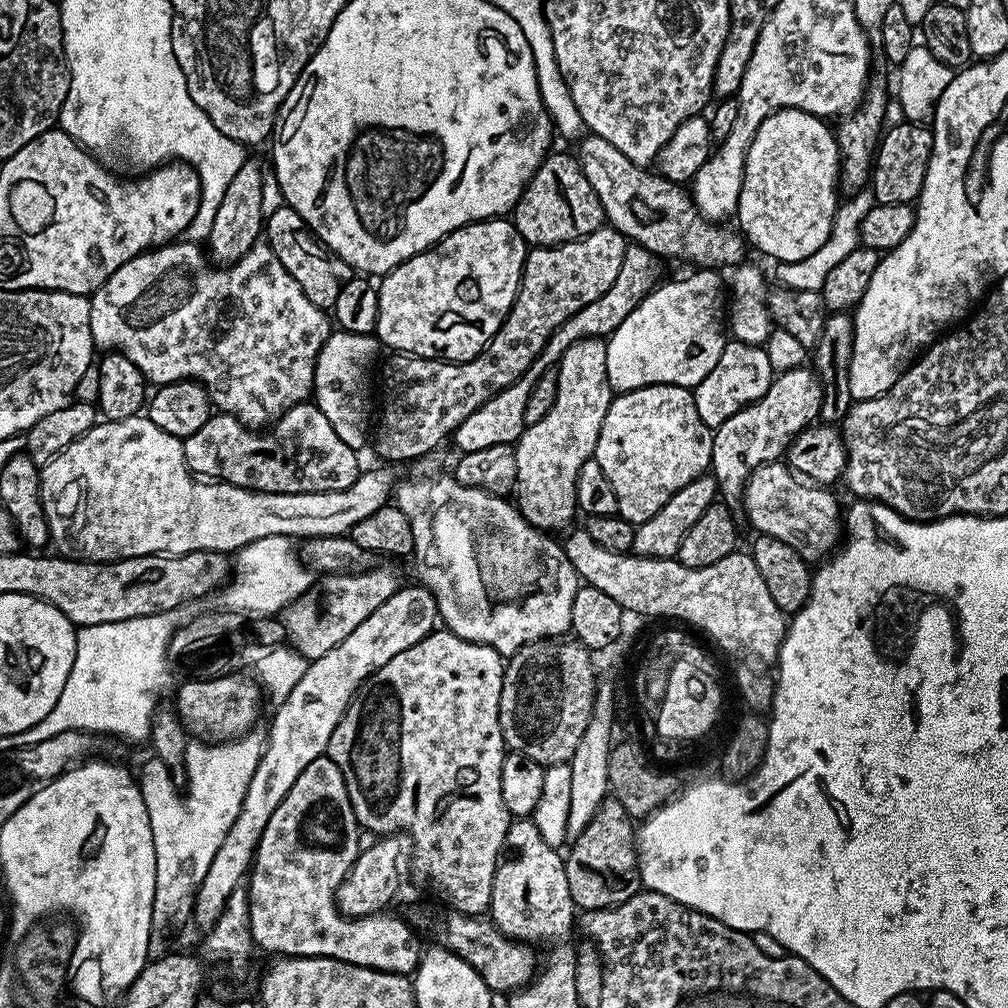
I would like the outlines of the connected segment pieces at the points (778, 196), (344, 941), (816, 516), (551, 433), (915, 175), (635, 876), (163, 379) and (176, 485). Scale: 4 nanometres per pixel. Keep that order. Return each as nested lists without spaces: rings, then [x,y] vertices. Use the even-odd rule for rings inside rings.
[[[779,108],[760,123],[754,142],[750,142],[734,216],[740,219],[738,228],[745,241],[751,247],[753,244],[762,255],[769,256],[772,262],[798,262],[810,258],[810,254],[830,238],[832,219],[838,207],[836,192],[840,179],[840,151],[835,131],[824,124],[827,123],[821,117],[806,110]]]
[[[326,754],[314,759],[314,762],[310,762],[310,766],[306,766],[302,774],[295,779],[294,786],[290,787],[289,793],[279,803],[274,814],[271,815],[266,828],[262,832],[261,840],[257,844],[254,867],[250,872],[252,888],[249,887],[247,889],[250,934],[252,935],[253,945],[257,949],[265,948],[268,952],[276,952],[272,954],[280,958],[290,956],[325,956],[331,960],[350,962],[354,966],[366,966],[367,968],[382,970],[390,974],[402,974],[403,976],[411,977],[415,973],[420,966],[422,947],[420,948],[419,938],[412,933],[415,932],[413,925],[409,924],[403,915],[388,916],[389,914],[377,914],[375,916],[357,916],[353,918],[351,916],[343,916],[340,913],[340,907],[336,905],[336,891],[342,881],[348,877],[348,873],[352,871],[356,859],[360,857],[362,851],[360,835],[362,835],[362,829],[359,822],[356,821],[354,806],[350,806],[350,794],[346,790],[346,782],[342,778],[342,770],[338,770],[338,766]]]
[[[784,462],[763,464],[750,474],[747,484],[744,485],[742,512],[748,515],[748,520],[757,528],[757,533],[778,538],[778,542],[786,542],[786,546],[794,546],[794,550],[798,550],[809,562],[815,561],[815,556],[823,557],[829,550],[835,549],[836,535],[839,532],[841,535],[842,532],[842,504],[840,508],[832,490],[817,486],[811,480],[805,480]]]
[[[603,339],[579,340],[574,342],[574,346],[570,346],[570,350],[566,350],[566,354],[562,354],[558,367],[555,369],[556,374],[556,401],[554,406],[550,406],[550,414],[546,414],[546,418],[542,418],[542,422],[534,422],[525,427],[520,439],[516,441],[514,447],[516,449],[516,487],[514,489],[514,503],[519,508],[520,513],[524,515],[526,523],[532,525],[537,530],[552,530],[548,528],[564,528],[567,529],[572,519],[578,515],[578,507],[576,505],[576,483],[578,482],[579,468],[587,460],[593,459],[596,451],[596,443],[598,442],[598,434],[602,430],[602,418],[606,418],[606,410],[610,406],[614,395],[610,382],[606,378],[606,343]]]
[[[899,122],[881,135],[872,166],[870,191],[877,204],[912,204],[920,199],[932,153],[931,127]]]
[[[615,798],[605,800],[594,818],[590,818],[590,826],[574,838],[572,849],[570,846],[566,852],[566,882],[570,882],[570,898],[577,909],[585,908],[585,913],[591,914],[600,908],[616,908],[641,891],[636,838],[633,817],[626,814]]]
[[[169,242],[159,248],[141,252],[130,262],[118,266],[118,270],[114,270],[114,274],[110,274],[108,281],[98,291],[93,292],[90,299],[92,301],[90,334],[93,345],[97,349],[104,348],[100,350],[120,352],[126,358],[130,358],[130,362],[134,362],[134,366],[138,366],[138,370],[144,375],[145,381],[152,383],[153,380],[153,385],[156,386],[179,380],[197,380],[208,391],[208,397],[212,399],[213,405],[221,413],[234,417],[249,429],[263,429],[269,422],[279,420],[280,415],[286,409],[307,401],[313,395],[312,375],[316,369],[316,356],[328,341],[330,316],[325,309],[314,306],[314,302],[310,302],[310,298],[306,298],[306,294],[302,294],[302,286],[298,286],[298,282],[294,282],[290,270],[286,270],[286,266],[282,266],[282,262],[278,262],[274,250],[267,242],[257,242],[237,264],[227,266],[213,266],[205,249],[199,243]]]
[[[147,415],[131,416],[125,420],[109,420],[97,423],[95,429],[86,433],[81,440],[72,443],[71,451],[62,452],[40,468],[40,501],[44,507],[44,513],[48,519],[48,530],[53,541],[69,540],[72,543],[71,555],[77,560],[89,562],[111,562],[113,560],[125,560],[135,556],[181,556],[191,552],[223,552],[235,554],[241,548],[245,548],[250,542],[258,542],[258,538],[270,538],[271,536],[286,536],[289,538],[315,538],[317,536],[344,536],[351,533],[362,518],[374,514],[374,510],[385,507],[389,503],[394,492],[394,480],[391,480],[384,472],[361,471],[356,480],[346,490],[334,490],[333,492],[303,492],[302,494],[274,494],[273,492],[252,492],[249,488],[239,488],[233,484],[223,482],[205,482],[197,478],[192,469],[188,467],[184,457],[184,440],[174,434],[166,434],[166,430],[158,430],[154,422],[150,422]],[[88,452],[120,452],[120,464],[112,464],[107,468],[104,464],[95,464],[92,460],[84,460]],[[107,472],[112,476],[120,476],[120,484],[116,480],[108,480]]]

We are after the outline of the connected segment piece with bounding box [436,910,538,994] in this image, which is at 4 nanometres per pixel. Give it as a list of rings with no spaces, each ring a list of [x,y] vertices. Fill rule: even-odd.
[[[448,910],[445,916],[436,920],[436,936],[441,945],[449,948],[458,958],[462,958],[486,982],[494,994],[511,994],[532,983],[538,972],[537,949],[531,944],[511,940],[496,929],[491,919],[483,915],[468,916],[465,912]]]

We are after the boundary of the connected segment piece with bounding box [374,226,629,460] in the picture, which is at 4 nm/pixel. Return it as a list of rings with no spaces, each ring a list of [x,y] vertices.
[[[605,226],[594,230],[582,240],[571,240],[565,244],[555,244],[553,248],[529,247],[528,257],[522,270],[520,289],[514,298],[511,310],[506,314],[500,329],[494,338],[480,351],[479,356],[461,364],[453,364],[451,360],[428,360],[424,356],[407,354],[389,355],[388,365],[384,368],[384,397],[379,397],[380,421],[374,424],[374,444],[376,452],[384,460],[416,460],[427,452],[432,452],[444,439],[451,437],[456,427],[478,406],[482,406],[494,394],[498,394],[506,386],[510,386],[534,362],[534,358],[546,346],[550,334],[566,322],[582,306],[590,306],[594,298],[606,294],[610,286],[614,286],[614,278],[618,278],[618,270],[622,270],[622,258],[626,254],[629,241],[617,228]]]

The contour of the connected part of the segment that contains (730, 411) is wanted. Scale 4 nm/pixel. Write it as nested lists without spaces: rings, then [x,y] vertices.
[[[729,339],[722,350],[722,358],[718,358],[714,370],[710,370],[710,374],[706,374],[706,378],[702,378],[702,382],[694,389],[698,418],[702,418],[702,422],[706,422],[706,426],[713,430],[722,426],[726,418],[758,402],[758,398],[762,398],[762,394],[770,390],[773,379],[774,373],[770,366],[770,358],[764,347]]]

